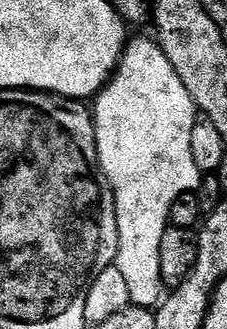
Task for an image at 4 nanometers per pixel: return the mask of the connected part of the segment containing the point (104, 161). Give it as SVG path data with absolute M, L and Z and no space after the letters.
M136 37L127 42L124 52L120 55L120 61L116 64L116 72L108 79L108 84L101 88L94 98L94 120L96 122L96 164L107 188L112 194L112 201L116 205L116 218L118 219L118 255L116 256L115 268L122 271L126 279L126 287L130 287L130 299L136 307L156 307L162 300L162 292L165 283L160 277L160 248L162 247L162 235L164 230L169 228L170 207L183 193L191 193L199 190L202 180L202 172L195 166L194 158L191 155L190 137L191 129L198 122L198 110L190 99L190 91L182 87L182 79L178 79L178 71L170 67L170 59L160 50L155 40L144 37Z

